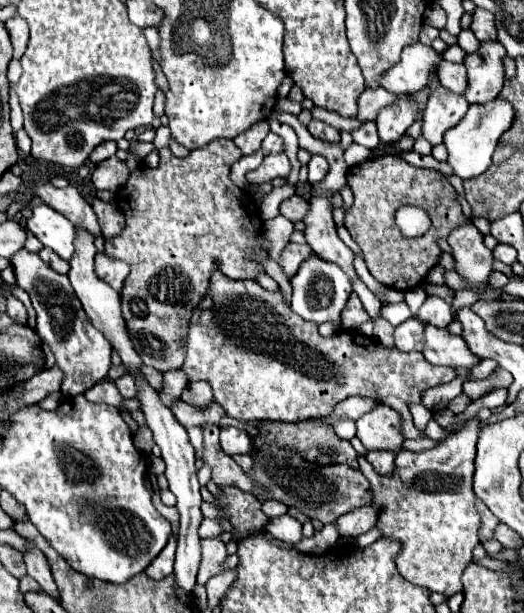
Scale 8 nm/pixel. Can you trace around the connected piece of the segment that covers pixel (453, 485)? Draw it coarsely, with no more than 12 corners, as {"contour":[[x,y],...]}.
{"contour":[[479,421],[433,449],[365,457],[401,577],[445,597],[479,545]]}

